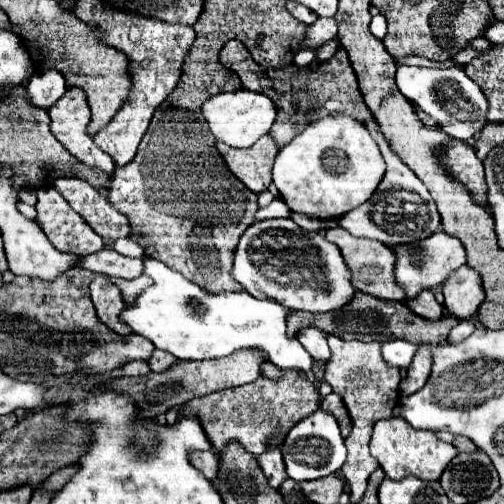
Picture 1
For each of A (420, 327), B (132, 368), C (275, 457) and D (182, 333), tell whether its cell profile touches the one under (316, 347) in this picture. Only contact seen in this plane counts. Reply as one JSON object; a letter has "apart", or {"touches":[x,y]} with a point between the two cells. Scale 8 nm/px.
{"A":{"touches":[311,326]},"B":"apart","C":"apart","D":{"touches":[304,348]}}

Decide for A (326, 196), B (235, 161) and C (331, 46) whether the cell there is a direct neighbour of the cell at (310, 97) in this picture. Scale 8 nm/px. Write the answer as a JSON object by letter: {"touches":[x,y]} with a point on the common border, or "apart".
{"A":{"touches":[320,119]},"B":{"touches":[274,139]},"C":{"touches":[331,56]}}

